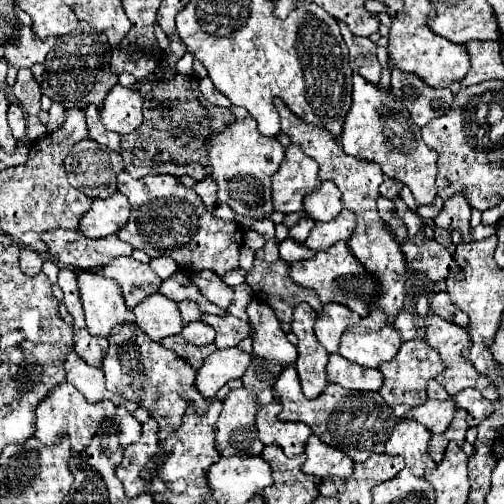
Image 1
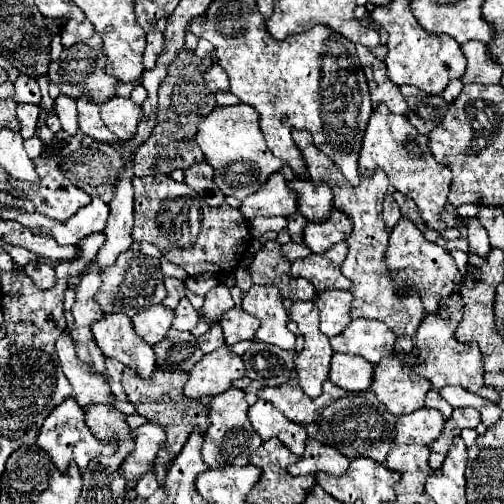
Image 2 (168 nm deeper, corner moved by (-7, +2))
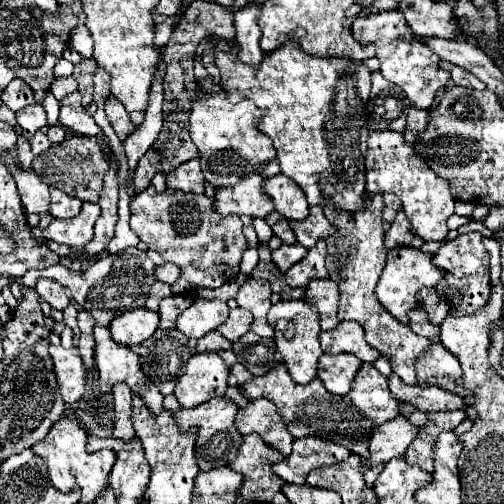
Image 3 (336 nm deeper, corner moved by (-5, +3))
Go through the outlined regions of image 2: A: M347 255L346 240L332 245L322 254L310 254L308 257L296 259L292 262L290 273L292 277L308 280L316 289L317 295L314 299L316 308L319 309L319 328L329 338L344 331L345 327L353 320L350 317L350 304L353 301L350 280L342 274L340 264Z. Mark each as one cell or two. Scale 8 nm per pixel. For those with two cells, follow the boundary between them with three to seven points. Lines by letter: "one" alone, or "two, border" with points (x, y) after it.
A: two, border (348, 290), (326, 288), (317, 292)

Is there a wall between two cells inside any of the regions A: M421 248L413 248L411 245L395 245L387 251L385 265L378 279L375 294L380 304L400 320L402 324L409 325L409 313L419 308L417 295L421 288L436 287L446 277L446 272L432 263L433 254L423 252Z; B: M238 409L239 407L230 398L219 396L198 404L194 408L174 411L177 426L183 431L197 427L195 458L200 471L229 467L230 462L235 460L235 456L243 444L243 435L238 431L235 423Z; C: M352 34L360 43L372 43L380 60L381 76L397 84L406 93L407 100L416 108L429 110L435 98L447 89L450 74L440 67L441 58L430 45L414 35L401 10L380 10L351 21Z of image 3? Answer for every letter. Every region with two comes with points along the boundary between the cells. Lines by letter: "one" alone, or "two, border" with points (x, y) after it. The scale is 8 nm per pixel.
A: one
B: one
C: one

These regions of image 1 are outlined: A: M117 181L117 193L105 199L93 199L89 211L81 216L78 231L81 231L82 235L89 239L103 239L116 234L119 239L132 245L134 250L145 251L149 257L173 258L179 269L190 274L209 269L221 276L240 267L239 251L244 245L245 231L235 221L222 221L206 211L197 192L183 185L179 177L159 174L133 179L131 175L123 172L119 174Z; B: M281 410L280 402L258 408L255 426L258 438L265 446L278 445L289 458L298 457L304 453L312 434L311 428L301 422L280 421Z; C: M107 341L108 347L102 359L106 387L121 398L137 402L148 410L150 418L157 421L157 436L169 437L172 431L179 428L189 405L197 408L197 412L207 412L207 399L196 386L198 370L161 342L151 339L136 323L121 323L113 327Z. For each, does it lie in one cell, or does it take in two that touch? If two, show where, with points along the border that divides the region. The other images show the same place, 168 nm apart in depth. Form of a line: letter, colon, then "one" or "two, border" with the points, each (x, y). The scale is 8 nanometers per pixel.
A: two, border (118, 192), (125, 197), (131, 207), (128, 218), (116, 234)
B: one
C: one

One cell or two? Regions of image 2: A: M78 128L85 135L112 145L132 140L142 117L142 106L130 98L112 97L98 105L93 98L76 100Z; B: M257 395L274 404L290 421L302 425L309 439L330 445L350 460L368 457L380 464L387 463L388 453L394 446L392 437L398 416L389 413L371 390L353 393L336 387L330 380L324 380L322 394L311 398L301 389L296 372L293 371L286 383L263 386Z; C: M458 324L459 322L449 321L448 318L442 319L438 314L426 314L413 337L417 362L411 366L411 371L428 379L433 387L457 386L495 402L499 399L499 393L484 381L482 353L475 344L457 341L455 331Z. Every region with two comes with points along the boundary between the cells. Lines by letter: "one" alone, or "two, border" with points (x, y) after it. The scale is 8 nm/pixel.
A: two, border (99, 105), (101, 120), (120, 142)
B: one
C: one

